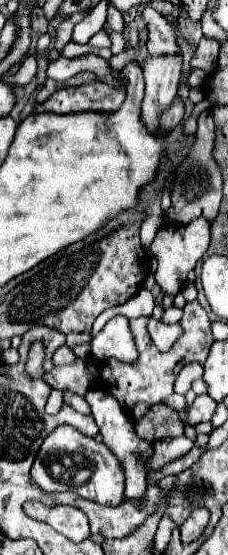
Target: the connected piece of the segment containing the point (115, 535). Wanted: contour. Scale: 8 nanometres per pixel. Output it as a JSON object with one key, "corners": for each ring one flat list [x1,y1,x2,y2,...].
{"corners":[[157,485,147,487,147,499,145,501,131,501,125,499,119,507,103,507,99,503,81,499,79,495,73,495,73,505,81,509,91,523,91,531,103,535,105,539,123,539,127,533,133,533,155,509,159,503,161,489]]}

